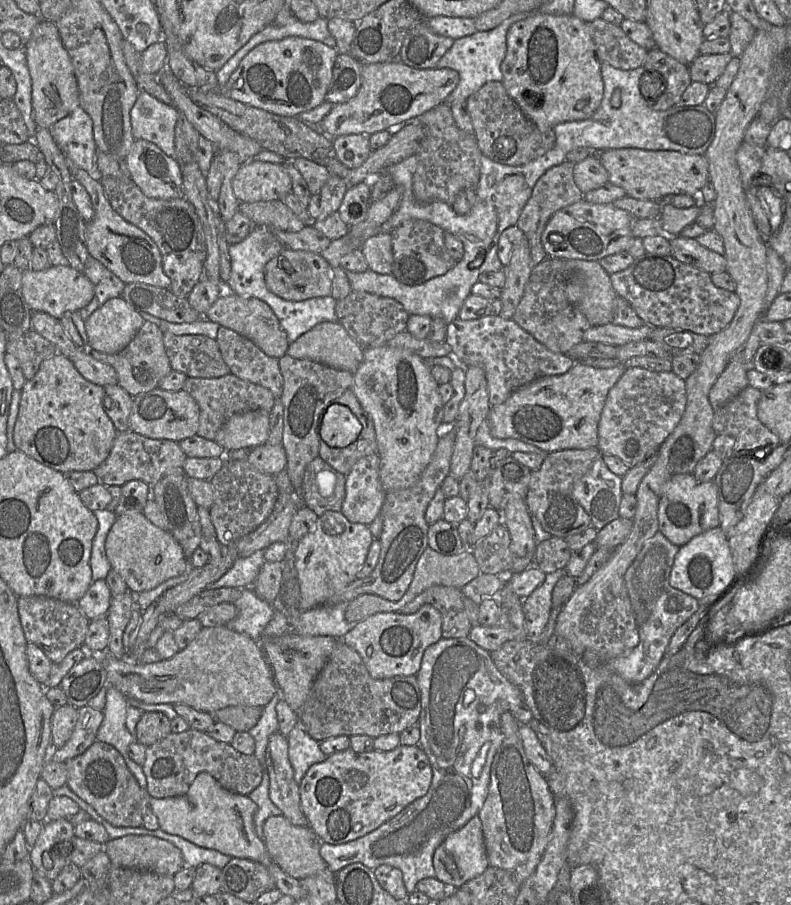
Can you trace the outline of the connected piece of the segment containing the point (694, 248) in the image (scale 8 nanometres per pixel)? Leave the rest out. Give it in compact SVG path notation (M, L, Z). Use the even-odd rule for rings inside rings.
M680 236L669 238L671 256L709 274L726 271L726 258L702 245L696 239Z

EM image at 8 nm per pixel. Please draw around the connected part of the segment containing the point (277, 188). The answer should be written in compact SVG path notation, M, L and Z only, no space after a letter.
M252 161L240 166L232 190L239 202L282 200L292 193L292 181L282 164Z

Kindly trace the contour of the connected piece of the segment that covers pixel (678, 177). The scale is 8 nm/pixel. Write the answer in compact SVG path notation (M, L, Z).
M621 148L605 150L599 154L599 158L608 173L608 181L624 189L626 195L639 200L660 201L678 194L698 198L701 189L709 181L709 165L705 155Z

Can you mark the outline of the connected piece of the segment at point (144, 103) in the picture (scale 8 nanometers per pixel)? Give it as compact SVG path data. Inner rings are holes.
M139 91L130 110L134 139L152 142L166 155L175 157L175 126L179 115L174 106Z

